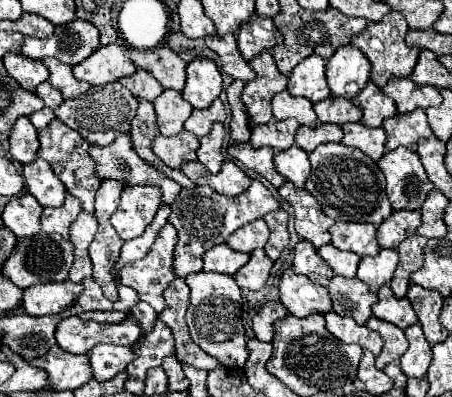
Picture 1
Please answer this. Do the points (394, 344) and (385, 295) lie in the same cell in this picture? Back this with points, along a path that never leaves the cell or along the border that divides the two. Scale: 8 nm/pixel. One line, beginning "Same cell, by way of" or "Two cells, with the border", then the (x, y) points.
Two cells, with the border (373, 315), (375, 315), (377, 318), (380, 318), (381, 320), (391, 322), (391, 324), (394, 324), (395, 326), (401, 328), (401, 330), (405, 331)

